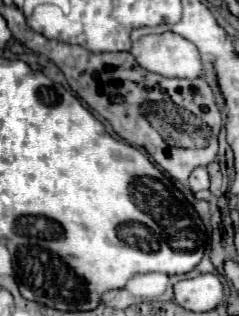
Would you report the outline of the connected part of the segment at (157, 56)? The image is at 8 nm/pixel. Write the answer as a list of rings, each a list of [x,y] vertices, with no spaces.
[[[172,31],[140,37],[132,43],[130,53],[140,67],[164,77],[202,77],[202,61],[196,47]]]

